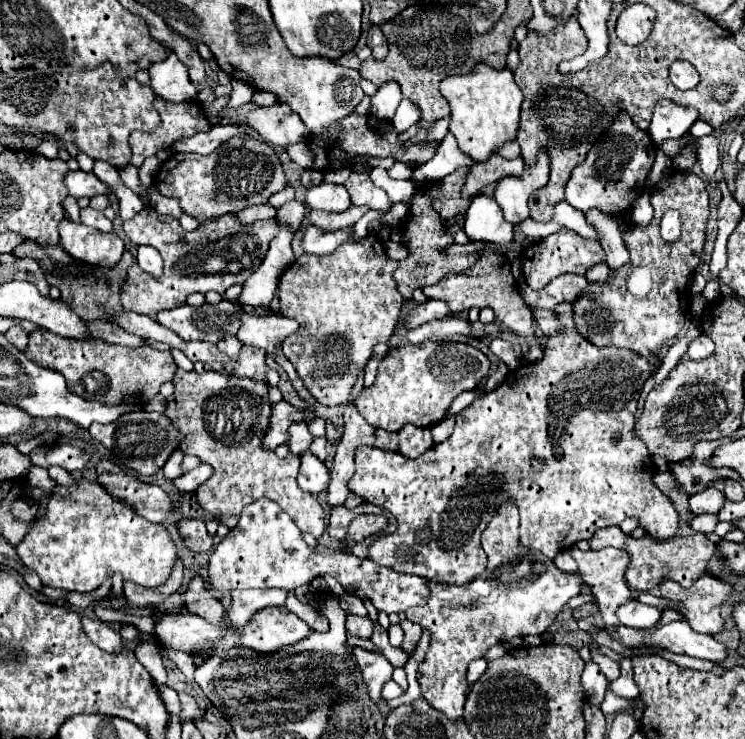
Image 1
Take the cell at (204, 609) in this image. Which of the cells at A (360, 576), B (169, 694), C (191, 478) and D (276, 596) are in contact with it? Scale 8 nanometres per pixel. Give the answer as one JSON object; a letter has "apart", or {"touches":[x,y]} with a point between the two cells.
{"A":{"touches":[208,587]},"B":"apart","C":"apart","D":{"touches":[223,613]}}

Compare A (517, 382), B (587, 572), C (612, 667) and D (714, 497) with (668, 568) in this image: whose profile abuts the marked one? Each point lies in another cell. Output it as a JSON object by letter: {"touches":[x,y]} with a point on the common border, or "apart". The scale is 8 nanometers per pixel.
{"A":{"touches":[673,508]},"B":{"touches":[615,548]},"C":"apart","D":{"touches":[688,508]}}

